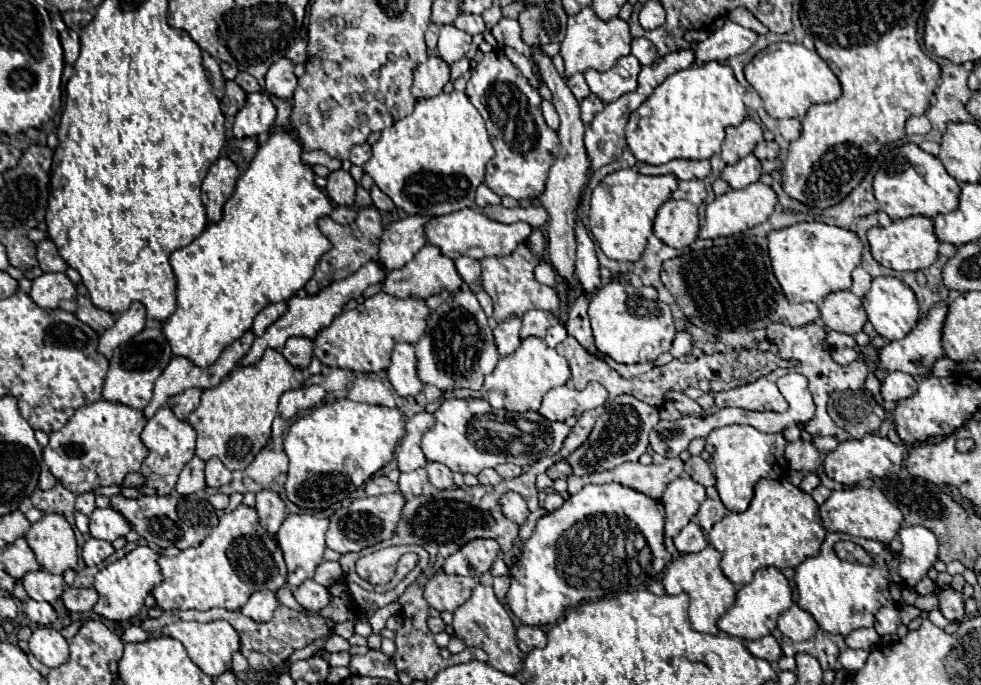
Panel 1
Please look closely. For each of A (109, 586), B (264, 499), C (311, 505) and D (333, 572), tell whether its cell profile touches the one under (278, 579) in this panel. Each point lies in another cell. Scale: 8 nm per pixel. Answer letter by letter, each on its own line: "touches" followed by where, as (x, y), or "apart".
A: touches (160, 573)
B: touches (261, 525)
C: apart
D: apart

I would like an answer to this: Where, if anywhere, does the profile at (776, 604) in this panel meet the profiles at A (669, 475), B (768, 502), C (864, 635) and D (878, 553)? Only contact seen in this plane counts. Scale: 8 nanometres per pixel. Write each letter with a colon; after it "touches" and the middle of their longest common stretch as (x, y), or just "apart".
A: apart
B: touches (759, 569)
C: apart
D: touches (793, 589)

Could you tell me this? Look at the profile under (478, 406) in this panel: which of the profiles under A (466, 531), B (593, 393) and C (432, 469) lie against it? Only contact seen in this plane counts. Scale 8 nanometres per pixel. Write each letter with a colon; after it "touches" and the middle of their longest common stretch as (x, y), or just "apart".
A: touches (551, 455)
B: touches (549, 419)
C: touches (442, 463)

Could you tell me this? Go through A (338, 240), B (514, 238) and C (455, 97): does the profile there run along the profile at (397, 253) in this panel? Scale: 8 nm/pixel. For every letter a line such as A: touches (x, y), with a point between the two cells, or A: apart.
A: touches (379, 243)
B: touches (423, 231)
C: touches (417, 215)

